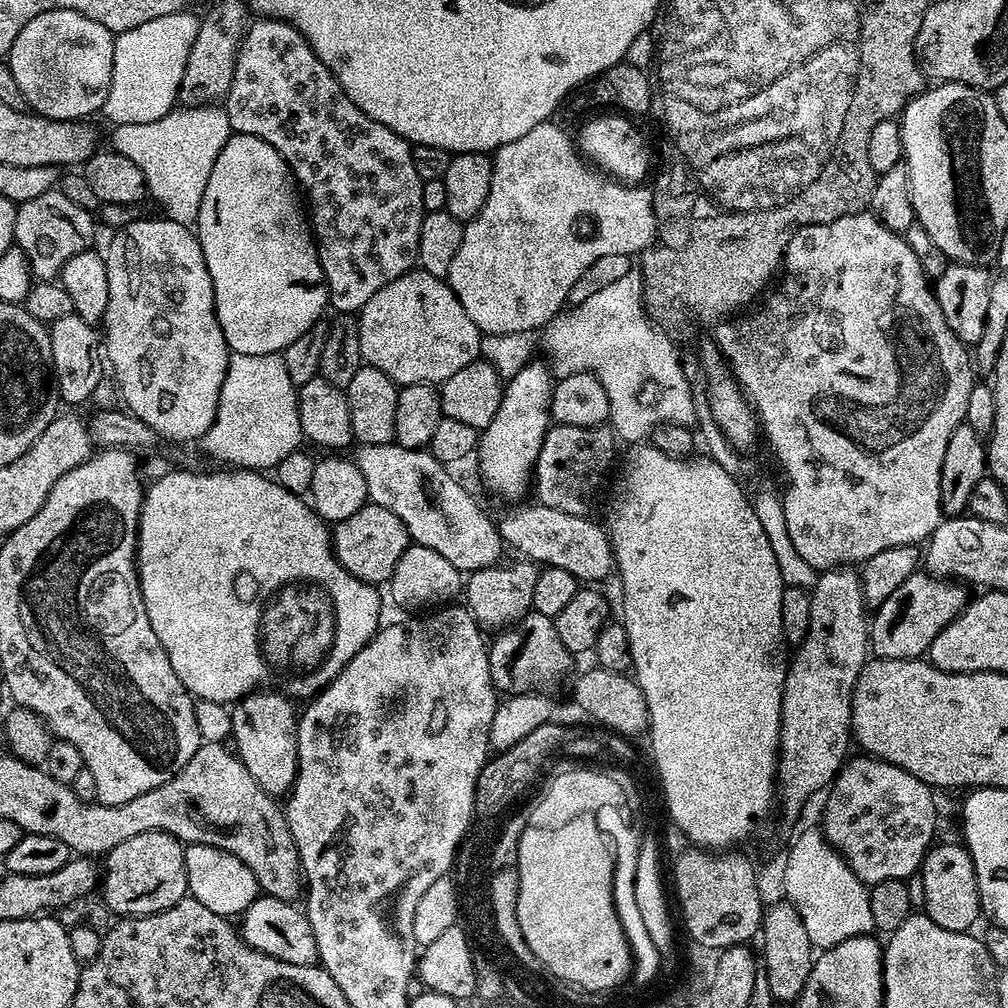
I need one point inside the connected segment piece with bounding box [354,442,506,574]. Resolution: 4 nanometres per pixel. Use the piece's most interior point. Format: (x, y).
(438, 512)

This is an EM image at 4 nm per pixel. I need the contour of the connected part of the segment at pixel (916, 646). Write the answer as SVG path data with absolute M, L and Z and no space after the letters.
M918 570L890 598L875 609L870 620L870 648L882 660L915 660L923 657L928 648L942 634L944 627L964 608L965 585L960 582L945 582L927 571Z

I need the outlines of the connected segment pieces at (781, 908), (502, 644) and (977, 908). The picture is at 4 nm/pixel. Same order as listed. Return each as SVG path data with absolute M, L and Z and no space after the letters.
M781 902L781 904L769 903L767 905L762 921L763 936L764 962L762 958L762 970L766 974L766 982L770 982L770 994L781 1005L791 1005L800 997L810 978L814 959L810 934L806 934L806 926L802 926L802 918L794 905Z
M527 612L515 626L505 627L496 634L487 650L492 683L501 693L519 694L535 688L547 689L544 687L554 683L574 660L574 653L566 650L566 646L562 646L562 638L558 638L555 619L546 614Z
M963 843L940 844L928 849L924 853L924 862L920 865L919 874L925 886L925 904L923 911L942 930L955 932L968 932L976 924L976 919L981 919L980 891L978 878L974 870L972 855L968 853Z

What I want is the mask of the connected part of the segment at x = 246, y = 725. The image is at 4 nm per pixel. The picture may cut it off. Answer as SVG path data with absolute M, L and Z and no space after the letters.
M257 690L245 696L231 709L230 740L246 770L254 774L258 786L262 786L262 790L266 790L270 795L280 798L291 792L292 784L296 781L298 712L297 709L292 709L293 701L283 691L280 691L281 693L264 691Z

